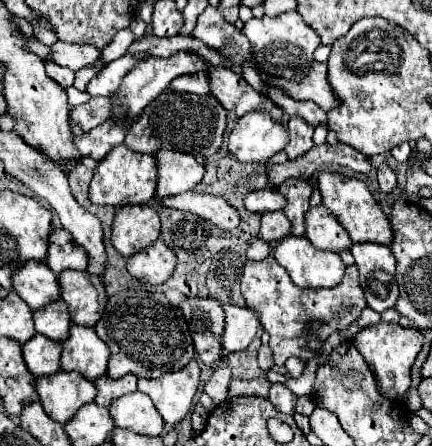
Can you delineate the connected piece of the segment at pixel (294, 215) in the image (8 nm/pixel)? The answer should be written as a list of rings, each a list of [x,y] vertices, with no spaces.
[[[291,178],[289,182],[283,182],[279,186],[279,192],[287,198],[285,214],[293,226],[291,236],[303,236],[305,234],[305,212],[309,210],[309,196],[313,192],[311,184],[307,180]]]

